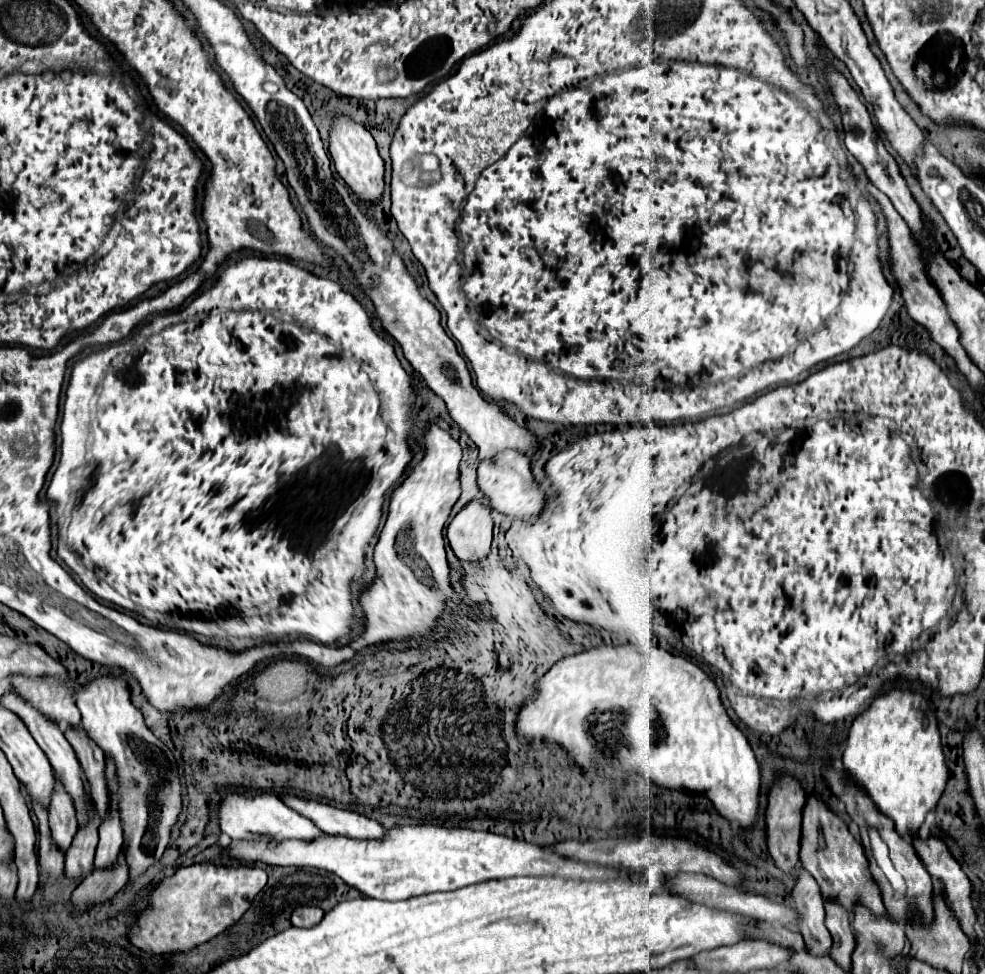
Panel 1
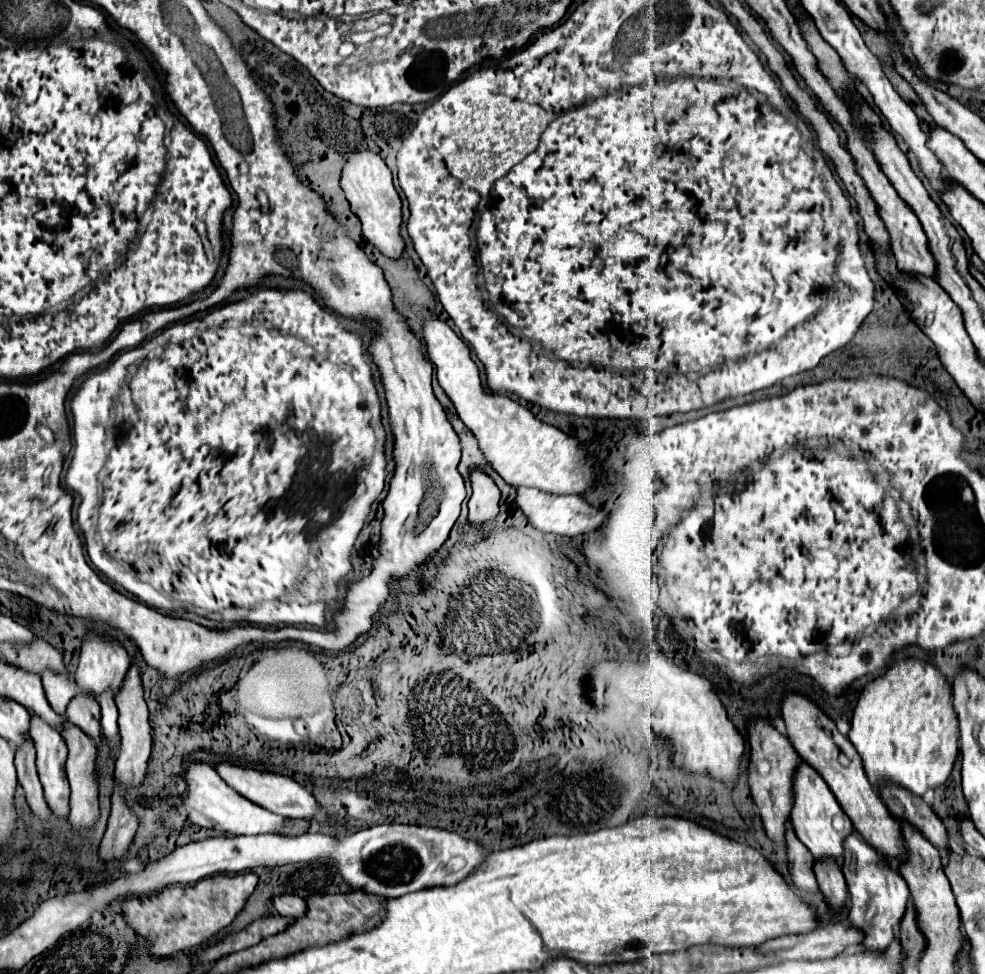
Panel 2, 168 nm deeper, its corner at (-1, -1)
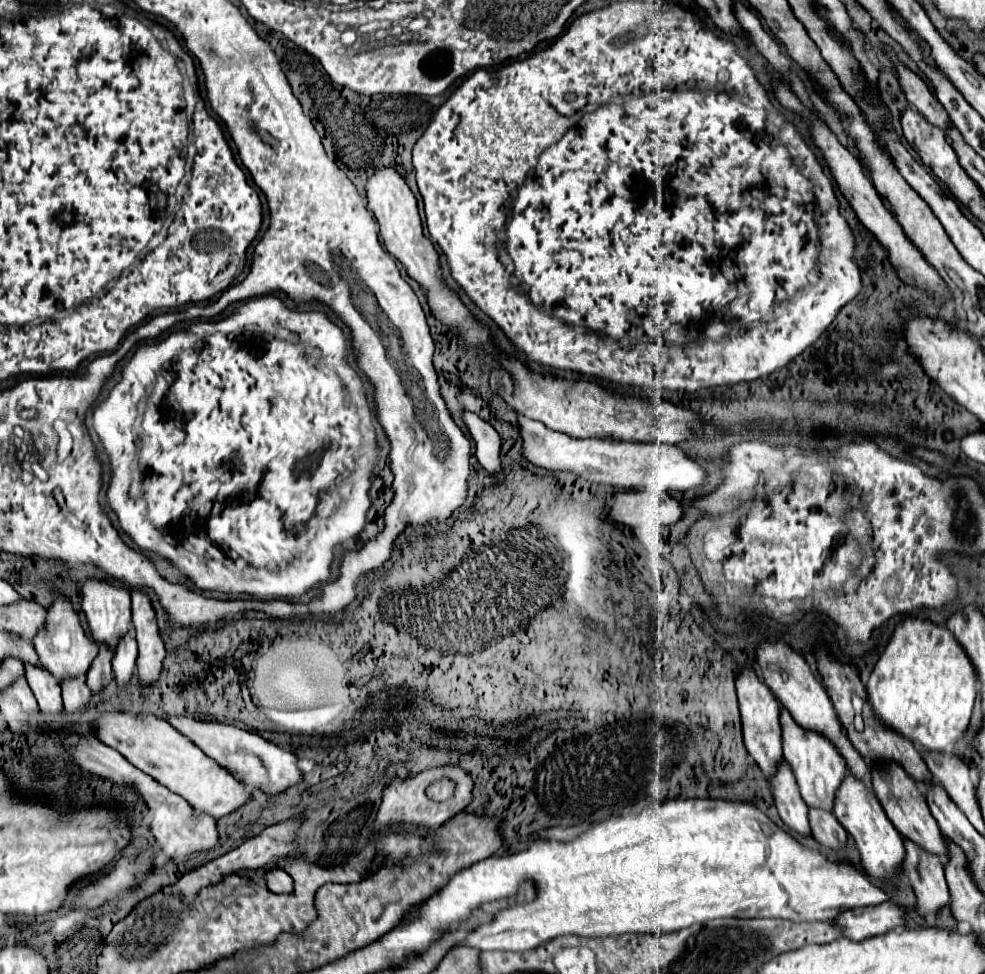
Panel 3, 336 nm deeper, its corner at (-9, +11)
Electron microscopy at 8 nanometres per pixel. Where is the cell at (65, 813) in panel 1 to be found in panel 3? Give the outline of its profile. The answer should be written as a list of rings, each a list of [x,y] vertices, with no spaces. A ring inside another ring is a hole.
[[[25,666],[27,682],[37,698],[37,704],[43,714],[61,714],[63,712],[63,700],[61,700],[61,686],[57,680],[53,680],[53,674],[35,666]]]

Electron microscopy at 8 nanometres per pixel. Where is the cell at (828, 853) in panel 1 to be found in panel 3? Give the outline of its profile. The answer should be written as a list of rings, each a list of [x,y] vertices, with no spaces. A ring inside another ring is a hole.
[[[781,708],[781,726],[783,726],[783,758],[787,760],[787,764],[795,774],[801,798],[809,808],[821,808],[825,812],[833,812],[835,796],[847,776],[843,756],[821,734],[803,730],[785,708]]]

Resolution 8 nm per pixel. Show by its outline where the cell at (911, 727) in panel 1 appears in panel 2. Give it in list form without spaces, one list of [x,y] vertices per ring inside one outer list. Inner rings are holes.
[[[917,658],[895,660],[889,664],[883,676],[871,680],[859,694],[847,736],[859,752],[865,774],[873,788],[877,788],[883,780],[889,780],[901,784],[917,796],[923,796],[927,788],[937,788],[949,778],[959,754],[959,724],[953,710],[951,684],[931,662]]]

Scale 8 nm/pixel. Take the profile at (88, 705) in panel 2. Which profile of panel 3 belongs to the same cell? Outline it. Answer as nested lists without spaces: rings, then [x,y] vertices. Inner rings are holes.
[[[101,648],[97,658],[93,660],[93,666],[89,668],[89,672],[87,672],[87,686],[89,686],[89,690],[93,694],[103,690],[113,680],[111,658],[113,658],[113,652],[109,652],[109,648]]]

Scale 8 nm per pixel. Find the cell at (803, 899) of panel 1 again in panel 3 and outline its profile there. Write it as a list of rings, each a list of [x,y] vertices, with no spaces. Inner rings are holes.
[[[781,760],[779,766],[781,768],[777,770],[777,774],[773,776],[773,782],[771,782],[779,816],[785,822],[785,826],[795,830],[797,834],[811,836],[809,814],[807,814],[809,810],[807,810],[807,806],[805,806],[805,802],[797,790],[795,776],[793,776],[793,772],[785,760]]]

